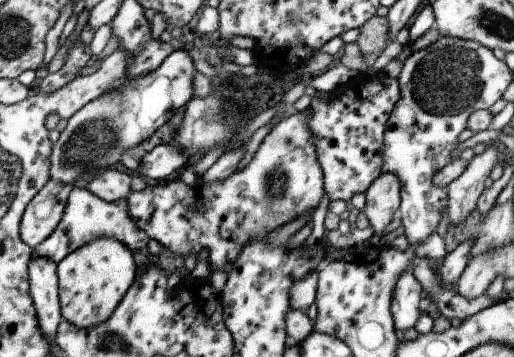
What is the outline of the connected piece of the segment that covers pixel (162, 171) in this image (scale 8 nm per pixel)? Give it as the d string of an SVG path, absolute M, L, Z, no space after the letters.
M170 144L157 145L150 153L144 155L137 174L160 181L184 168L189 163L189 159L190 157L186 157L180 147Z

